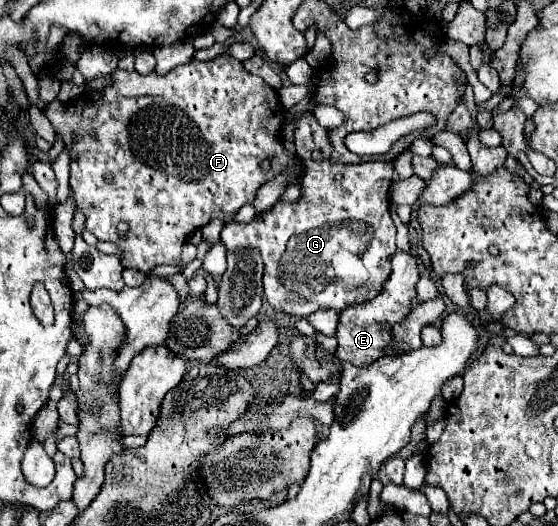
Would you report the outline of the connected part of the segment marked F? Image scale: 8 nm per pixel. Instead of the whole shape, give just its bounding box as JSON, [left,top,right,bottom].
[45,53,299,273]

